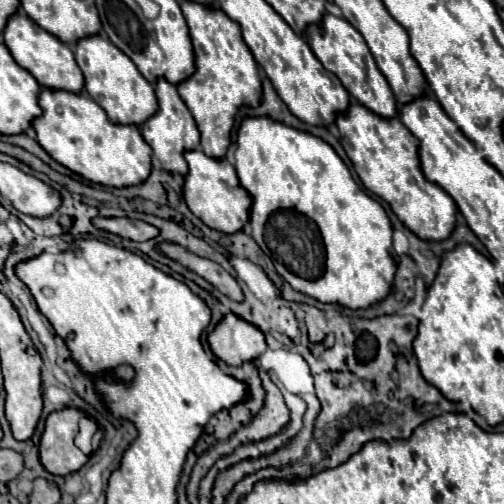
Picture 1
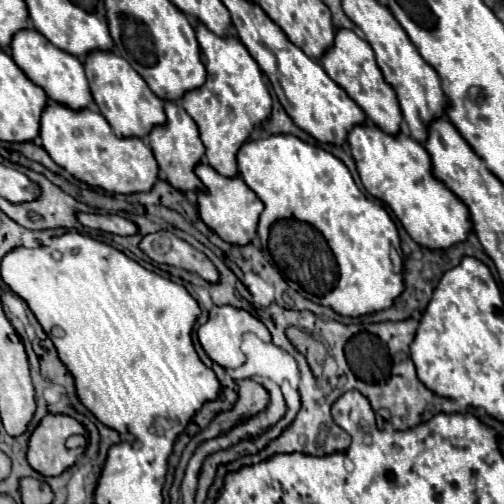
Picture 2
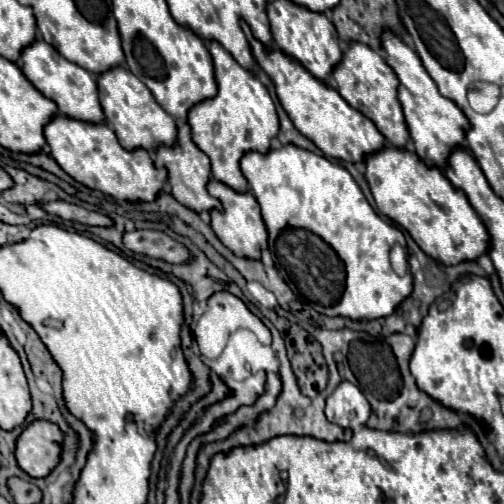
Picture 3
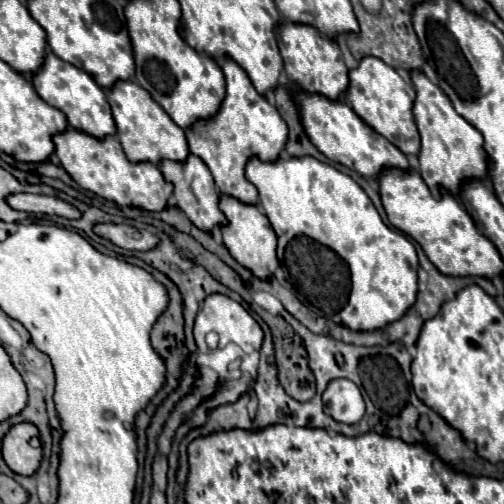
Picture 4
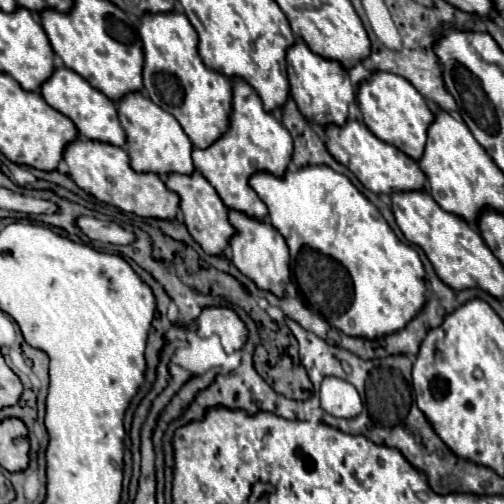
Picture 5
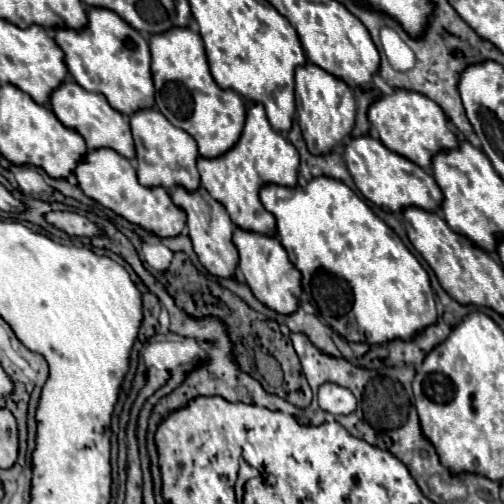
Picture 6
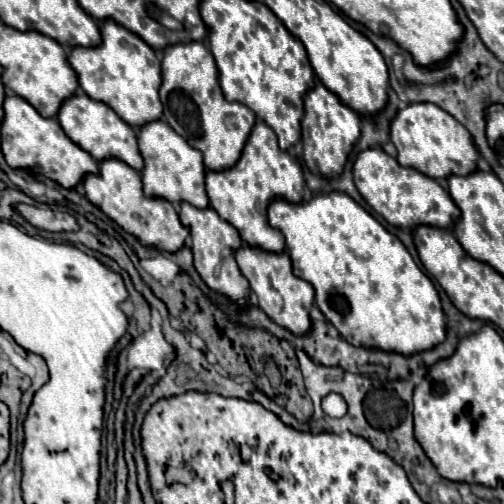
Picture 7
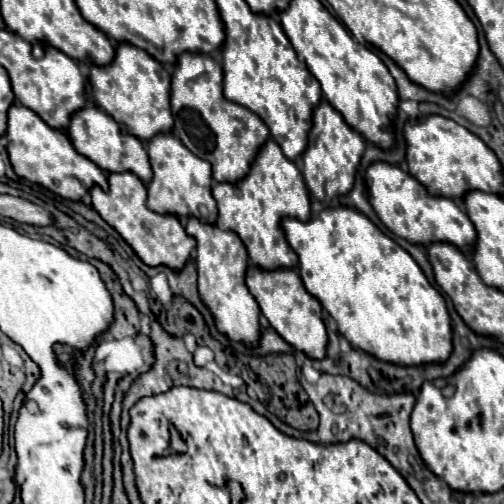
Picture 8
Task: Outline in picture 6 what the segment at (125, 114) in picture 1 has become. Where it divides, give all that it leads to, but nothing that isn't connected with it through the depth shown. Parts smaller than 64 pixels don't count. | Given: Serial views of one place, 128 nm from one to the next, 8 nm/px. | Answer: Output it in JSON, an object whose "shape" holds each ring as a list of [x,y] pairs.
{"shape":[[[146,108],[132,114],[130,126],[132,126],[134,144],[136,144],[136,162],[138,162],[136,172],[138,172],[140,184],[148,188],[162,186],[168,192],[176,188],[176,184],[180,184],[180,188],[188,188],[188,192],[194,192],[196,188],[200,188],[200,174],[196,170],[196,160],[200,154],[190,134],[172,126],[156,108]]]}

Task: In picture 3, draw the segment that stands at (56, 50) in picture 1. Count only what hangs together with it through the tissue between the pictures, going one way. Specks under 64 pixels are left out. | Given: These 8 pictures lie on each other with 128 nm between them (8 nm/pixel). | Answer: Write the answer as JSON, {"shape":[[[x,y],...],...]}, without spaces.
{"shape":[[[36,40],[22,52],[22,72],[42,96],[56,102],[62,116],[72,116],[72,120],[104,120],[104,110],[100,108],[94,76],[78,64],[66,60],[44,40]]]}

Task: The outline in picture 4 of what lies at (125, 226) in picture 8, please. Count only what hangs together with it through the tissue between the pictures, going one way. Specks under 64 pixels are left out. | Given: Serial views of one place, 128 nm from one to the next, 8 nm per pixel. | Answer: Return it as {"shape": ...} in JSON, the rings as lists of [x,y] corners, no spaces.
{"shape":[[[68,128],[62,134],[54,136],[56,156],[62,162],[62,168],[72,176],[72,180],[88,192],[94,192],[100,198],[116,202],[118,206],[142,208],[150,212],[160,212],[168,206],[172,194],[172,184],[164,182],[162,172],[150,162],[132,164],[126,160],[120,142],[114,136],[96,140],[90,134]]]}

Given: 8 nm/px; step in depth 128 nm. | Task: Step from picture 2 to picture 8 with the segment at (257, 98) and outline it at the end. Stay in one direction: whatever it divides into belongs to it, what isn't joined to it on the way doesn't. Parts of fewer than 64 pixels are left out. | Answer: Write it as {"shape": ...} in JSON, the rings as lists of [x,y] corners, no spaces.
{"shape":[[[268,140],[260,148],[256,160],[252,162],[250,174],[244,180],[236,184],[218,182],[214,184],[212,194],[218,202],[218,228],[232,230],[240,236],[252,266],[262,270],[298,268],[296,252],[292,252],[288,240],[284,240],[284,232],[280,232],[280,220],[284,216],[308,220],[310,196],[300,170],[282,154],[274,140]]]}

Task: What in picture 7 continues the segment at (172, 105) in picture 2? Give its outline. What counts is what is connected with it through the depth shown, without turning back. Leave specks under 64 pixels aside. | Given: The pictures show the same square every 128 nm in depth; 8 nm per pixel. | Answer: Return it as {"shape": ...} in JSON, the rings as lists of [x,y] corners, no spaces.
{"shape":[[[188,202],[180,204],[180,220],[190,230],[194,266],[196,266],[196,272],[200,274],[200,278],[214,292],[226,296],[230,302],[238,304],[240,308],[246,308],[248,298],[250,298],[250,286],[248,286],[248,280],[240,274],[238,264],[234,260],[234,252],[242,246],[242,238],[238,234],[238,230],[232,224],[224,222],[212,208],[200,210]]]}

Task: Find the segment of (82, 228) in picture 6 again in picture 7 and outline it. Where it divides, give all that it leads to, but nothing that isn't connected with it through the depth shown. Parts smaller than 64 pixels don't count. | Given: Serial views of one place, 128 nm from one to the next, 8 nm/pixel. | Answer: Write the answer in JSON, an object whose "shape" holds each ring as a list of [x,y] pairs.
{"shape":[[[16,204],[14,210],[24,220],[28,220],[32,226],[42,228],[42,230],[50,230],[50,232],[78,230],[78,224],[76,224],[74,216],[70,216],[66,212],[54,212],[54,210],[38,208],[38,206],[30,206],[30,204]]]}

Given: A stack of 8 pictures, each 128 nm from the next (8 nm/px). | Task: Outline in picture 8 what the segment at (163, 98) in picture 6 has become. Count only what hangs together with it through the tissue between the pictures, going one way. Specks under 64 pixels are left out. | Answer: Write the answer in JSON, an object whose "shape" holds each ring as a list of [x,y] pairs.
{"shape":[[[184,52],[172,74],[172,114],[174,114],[174,136],[202,160],[212,164],[214,180],[240,180],[248,172],[248,164],[260,152],[260,144],[270,138],[268,126],[258,114],[248,108],[234,104],[222,94],[224,72],[206,54]]]}

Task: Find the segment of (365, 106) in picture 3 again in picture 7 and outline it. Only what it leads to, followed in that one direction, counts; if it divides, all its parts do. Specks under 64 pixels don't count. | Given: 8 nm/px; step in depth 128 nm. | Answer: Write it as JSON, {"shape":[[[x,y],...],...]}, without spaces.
{"shape":[[[410,104],[400,110],[390,126],[390,140],[398,150],[398,162],[406,168],[416,168],[420,174],[446,180],[448,176],[468,176],[478,168],[480,152],[472,144],[468,130],[436,104]]]}

